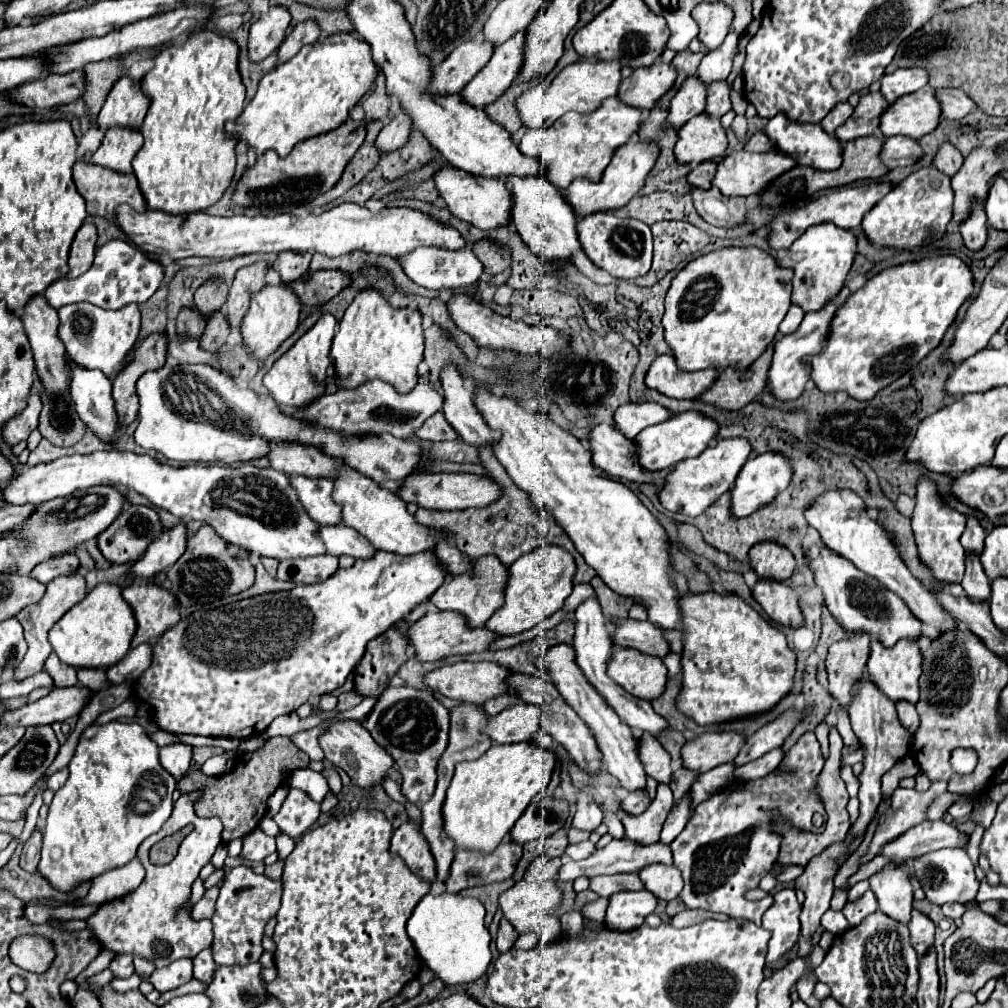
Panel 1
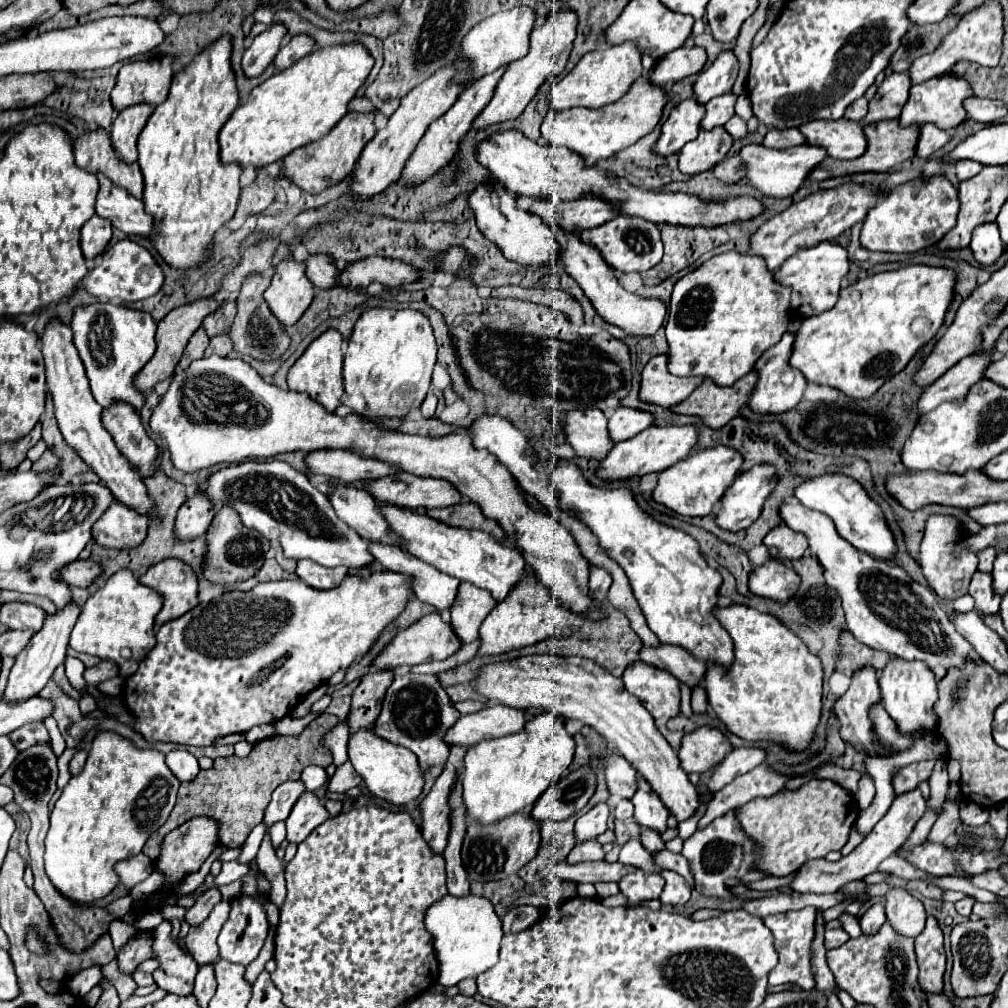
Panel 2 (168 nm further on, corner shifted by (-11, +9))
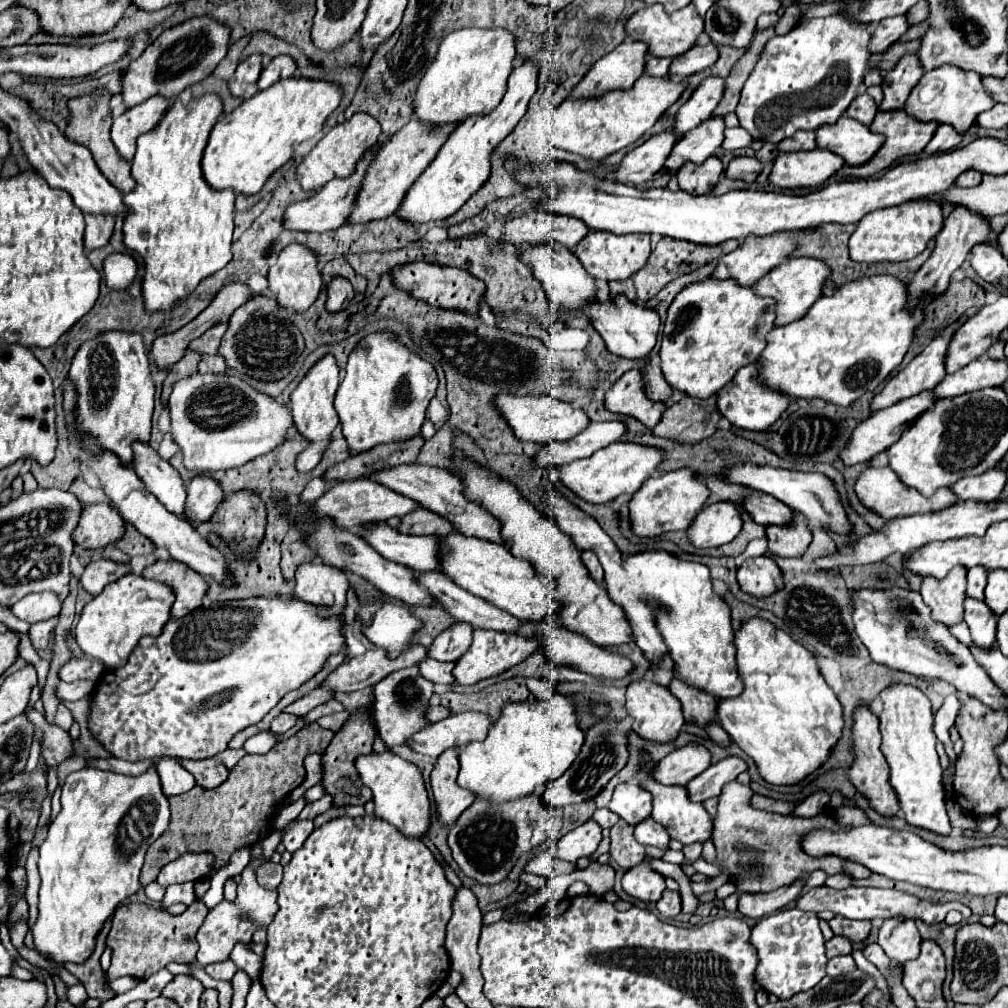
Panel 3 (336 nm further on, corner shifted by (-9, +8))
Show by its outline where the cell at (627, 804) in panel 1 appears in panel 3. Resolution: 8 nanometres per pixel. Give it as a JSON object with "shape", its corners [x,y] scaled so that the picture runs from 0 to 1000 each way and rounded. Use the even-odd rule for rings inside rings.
{"shape":[[[594,802],[594,804],[590,804],[590,808],[588,808],[588,813],[590,813],[590,815],[594,815],[598,821],[606,821],[606,819],[610,819],[610,817],[614,815],[612,808],[604,806],[602,802]]]}

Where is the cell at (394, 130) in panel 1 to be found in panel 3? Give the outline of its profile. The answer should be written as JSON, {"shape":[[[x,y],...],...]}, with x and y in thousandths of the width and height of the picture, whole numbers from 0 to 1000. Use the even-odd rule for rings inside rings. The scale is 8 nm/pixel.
{"shape":[[[376,141],[374,145],[368,145],[360,153],[360,157],[354,161],[352,171],[346,177],[330,177],[309,196],[289,202],[283,210],[283,226],[303,228],[303,230],[324,230],[324,228],[332,228],[334,224],[340,224],[346,216],[346,208],[350,208],[350,196],[354,196],[354,188],[358,187],[358,177],[362,177],[362,169],[366,167],[366,161],[370,161],[370,157],[374,155],[374,149],[378,145],[380,145],[380,141]]]}

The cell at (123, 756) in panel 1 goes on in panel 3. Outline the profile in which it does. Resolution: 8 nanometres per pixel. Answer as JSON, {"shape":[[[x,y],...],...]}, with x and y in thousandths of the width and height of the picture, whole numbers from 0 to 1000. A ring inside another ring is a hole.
{"shape":[[[82,762],[64,772],[61,788],[61,806],[51,815],[39,849],[39,911],[33,919],[35,940],[55,954],[82,954],[94,940],[94,929],[102,915],[114,905],[116,897],[140,881],[138,863],[146,841],[164,825],[168,817],[168,794],[160,784],[156,764],[138,770],[114,768],[108,764]]]}

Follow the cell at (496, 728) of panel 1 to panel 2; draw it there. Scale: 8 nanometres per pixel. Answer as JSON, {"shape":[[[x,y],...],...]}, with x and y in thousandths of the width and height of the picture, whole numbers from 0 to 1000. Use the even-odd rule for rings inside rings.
{"shape":[[[503,699],[481,701],[473,707],[457,709],[453,717],[441,727],[439,735],[443,739],[459,739],[467,741],[477,733],[489,733],[511,727],[511,723],[519,723],[521,709],[515,703],[507,703]]]}

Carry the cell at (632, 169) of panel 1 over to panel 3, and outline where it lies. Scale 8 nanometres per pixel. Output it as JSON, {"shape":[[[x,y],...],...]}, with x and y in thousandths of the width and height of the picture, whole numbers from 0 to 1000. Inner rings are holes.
{"shape":[[[529,208],[521,214],[505,218],[499,226],[499,236],[507,242],[555,240],[563,246],[570,246],[582,230],[584,226],[574,216],[557,214],[543,208]]]}

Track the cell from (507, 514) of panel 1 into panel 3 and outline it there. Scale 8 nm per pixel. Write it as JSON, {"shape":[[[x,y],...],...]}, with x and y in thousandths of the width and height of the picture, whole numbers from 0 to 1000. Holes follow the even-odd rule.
{"shape":[[[410,506],[404,512],[400,512],[396,528],[402,530],[416,530],[416,532],[443,532],[449,528],[449,522],[441,518],[441,514],[434,514],[434,510],[426,506]]]}

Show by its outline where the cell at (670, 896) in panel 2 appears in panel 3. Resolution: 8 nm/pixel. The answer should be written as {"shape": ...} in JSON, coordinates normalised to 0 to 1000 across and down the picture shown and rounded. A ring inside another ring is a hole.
{"shape":[[[660,883],[656,893],[652,893],[652,903],[662,911],[672,909],[676,905],[676,887],[670,883]]]}

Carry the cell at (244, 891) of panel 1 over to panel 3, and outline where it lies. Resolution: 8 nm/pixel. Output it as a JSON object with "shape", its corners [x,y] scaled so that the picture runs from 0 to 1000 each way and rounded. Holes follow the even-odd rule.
{"shape":[[[239,935],[235,938],[231,938],[227,950],[233,954],[233,958],[241,964],[245,964],[249,968],[251,974],[257,974],[259,972],[259,948],[255,948],[251,942],[249,942],[249,935]]]}

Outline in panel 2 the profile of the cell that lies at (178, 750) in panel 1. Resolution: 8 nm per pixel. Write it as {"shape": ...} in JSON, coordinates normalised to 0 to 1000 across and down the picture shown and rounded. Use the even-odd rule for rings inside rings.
{"shape":[[[170,745],[164,757],[178,775],[191,775],[199,765],[195,759],[195,753],[188,745]]]}

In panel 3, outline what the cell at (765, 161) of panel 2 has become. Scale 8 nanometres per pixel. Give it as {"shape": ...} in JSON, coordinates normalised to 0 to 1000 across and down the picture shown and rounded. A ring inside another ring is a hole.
{"shape":[[[818,147],[793,149],[793,151],[773,151],[767,159],[763,173],[763,183],[787,188],[787,187],[811,187],[820,177],[824,177],[838,159]]]}

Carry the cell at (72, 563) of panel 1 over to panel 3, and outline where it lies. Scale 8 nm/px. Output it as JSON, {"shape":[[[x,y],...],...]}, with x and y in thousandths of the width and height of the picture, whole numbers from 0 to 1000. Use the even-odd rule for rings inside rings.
{"shape":[[[104,554],[92,556],[92,558],[88,558],[88,560],[84,562],[84,567],[80,569],[80,581],[82,581],[88,589],[96,591],[106,579],[118,575],[120,571],[124,571],[124,569],[128,569],[128,567],[130,567],[128,560],[116,560],[116,558],[104,556]]]}

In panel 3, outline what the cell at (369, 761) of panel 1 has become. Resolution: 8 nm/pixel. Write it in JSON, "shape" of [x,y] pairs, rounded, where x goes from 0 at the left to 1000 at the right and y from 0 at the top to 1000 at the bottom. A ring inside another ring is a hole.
{"shape":[[[380,744],[380,746],[366,746],[360,750],[354,750],[352,762],[354,762],[360,778],[364,782],[368,782],[370,798],[372,798],[372,810],[394,819],[404,829],[418,831],[418,827],[424,825],[428,800],[426,800],[420,768],[412,758],[390,748],[388,744]]]}

